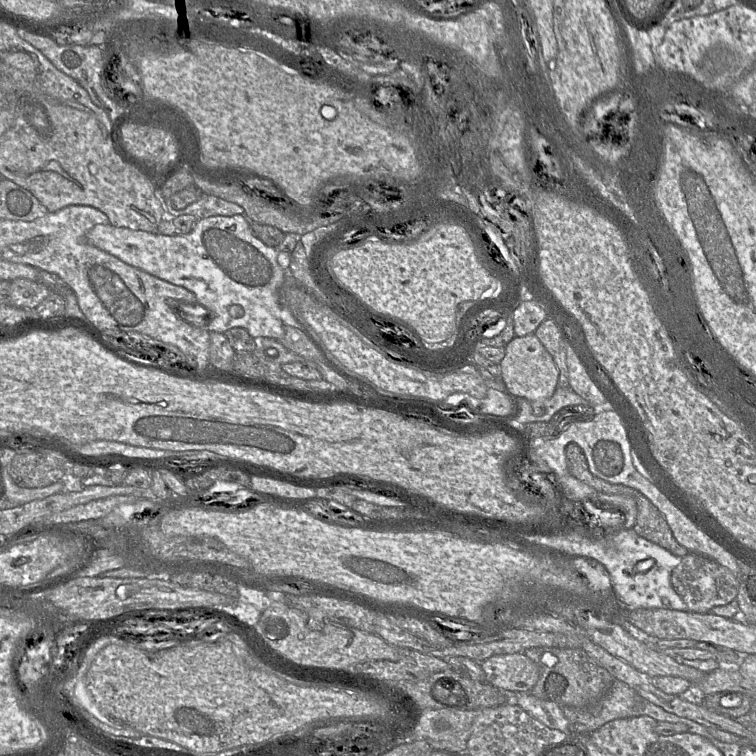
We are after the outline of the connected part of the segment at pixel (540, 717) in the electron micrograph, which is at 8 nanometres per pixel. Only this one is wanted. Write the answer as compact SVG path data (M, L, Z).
M531 692L507 695L507 703L515 703L533 718L551 729L557 729L569 737L569 722L559 704L534 696Z

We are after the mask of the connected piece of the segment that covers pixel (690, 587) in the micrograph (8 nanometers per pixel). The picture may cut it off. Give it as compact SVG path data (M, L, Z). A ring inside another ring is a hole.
M689 554L682 557L672 571L671 583L674 590L686 603L688 610L696 613L709 613L728 619L740 619L740 608L736 601L739 582L726 567L702 555Z

